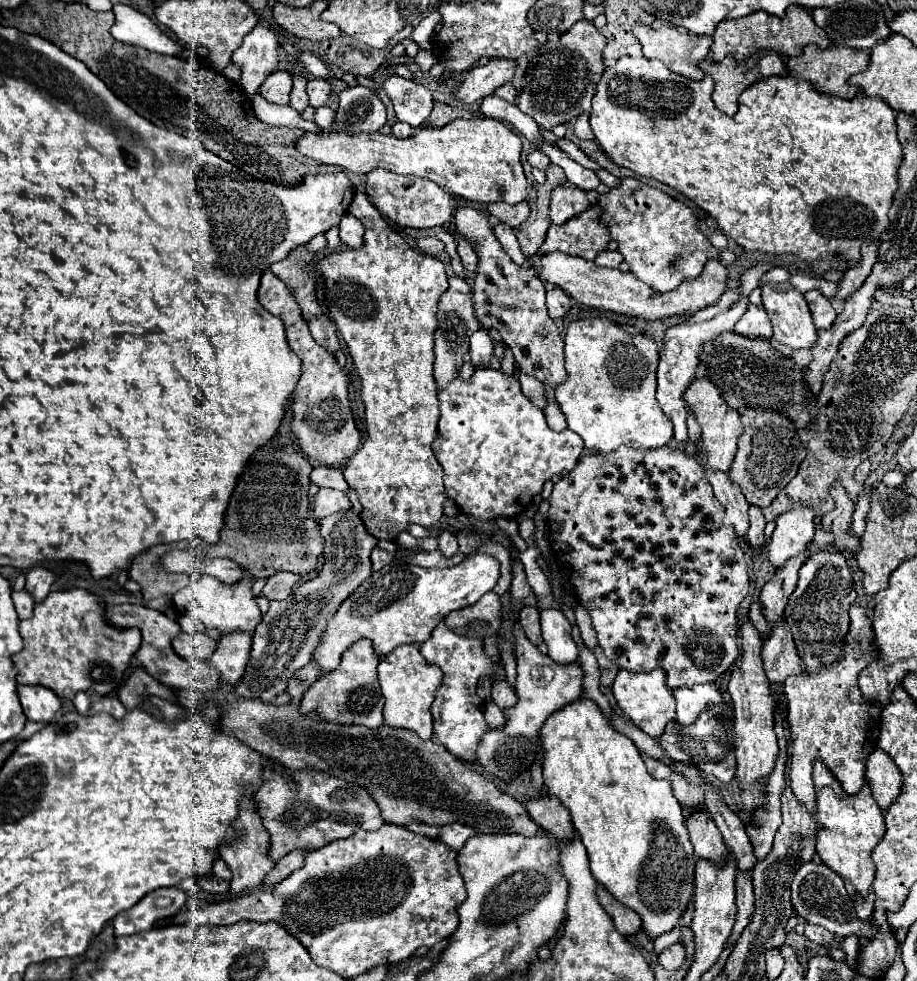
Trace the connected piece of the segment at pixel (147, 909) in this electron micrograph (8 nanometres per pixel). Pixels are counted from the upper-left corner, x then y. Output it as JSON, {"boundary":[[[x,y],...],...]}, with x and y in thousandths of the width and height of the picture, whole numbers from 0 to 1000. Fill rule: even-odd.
{"boundary":[[[194,904],[172,906],[164,908],[155,918],[150,918],[146,925],[133,929],[124,937],[124,953],[148,953],[155,949],[161,949],[168,945],[170,937],[188,935],[196,931],[198,923],[203,920],[203,908]]]}

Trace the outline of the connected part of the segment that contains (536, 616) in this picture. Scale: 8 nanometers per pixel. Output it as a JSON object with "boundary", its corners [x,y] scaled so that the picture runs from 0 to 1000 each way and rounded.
{"boundary":[[[571,619],[565,627],[565,635],[569,637],[574,649],[587,660],[591,655],[591,649],[589,649],[589,625],[587,621],[582,619]]]}

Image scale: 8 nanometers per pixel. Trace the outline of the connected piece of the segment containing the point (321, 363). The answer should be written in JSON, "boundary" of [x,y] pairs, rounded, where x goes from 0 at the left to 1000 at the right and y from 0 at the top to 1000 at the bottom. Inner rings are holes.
{"boundary":[[[294,274],[286,280],[281,305],[290,317],[303,321],[310,327],[314,352],[329,366],[329,382],[323,392],[318,411],[318,439],[325,445],[329,460],[336,462],[349,474],[375,476],[375,472],[382,468],[382,464],[386,464],[395,448],[393,439],[388,437],[379,407],[382,378],[371,374],[366,364],[340,346],[336,329],[329,323],[329,315],[325,313],[318,297]]]}

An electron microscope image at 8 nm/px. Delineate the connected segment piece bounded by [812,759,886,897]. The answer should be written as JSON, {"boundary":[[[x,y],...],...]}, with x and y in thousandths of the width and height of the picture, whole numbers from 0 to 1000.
{"boundary":[[[894,774],[888,776],[885,794],[888,794],[888,804],[890,804],[890,833],[892,833],[890,870],[894,872],[899,882],[903,882],[907,888],[918,892],[920,896],[927,896],[933,908],[940,914],[944,914],[955,892],[951,865],[960,859],[966,847],[962,825],[955,821],[947,800],[942,800],[931,810],[923,808],[918,800],[914,798],[914,794],[907,790],[907,786],[901,784],[901,780]]]}

